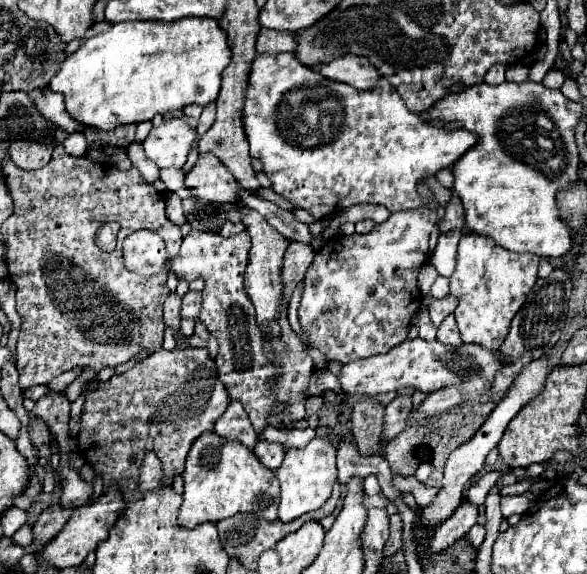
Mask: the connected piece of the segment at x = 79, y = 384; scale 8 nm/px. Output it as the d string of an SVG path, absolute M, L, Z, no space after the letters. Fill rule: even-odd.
M86 369L82 374L77 377L63 392L68 400L72 403L74 402L82 393L84 384L91 379L94 379L97 374L90 369Z

